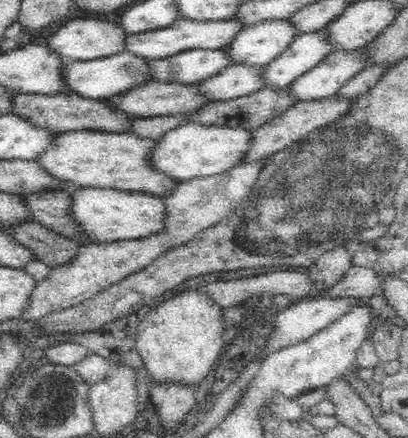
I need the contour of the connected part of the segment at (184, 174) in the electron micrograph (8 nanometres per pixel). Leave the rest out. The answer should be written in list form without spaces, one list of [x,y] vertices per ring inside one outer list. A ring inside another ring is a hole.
[[[192,121],[185,125],[173,128],[162,137],[160,145],[156,147],[154,157],[155,167],[160,167],[160,172],[168,173],[184,182],[196,177],[207,177],[228,171],[231,167],[239,164],[244,158],[248,157],[251,150],[252,141],[256,137],[256,129],[244,127],[228,127],[223,124],[198,124]]]

